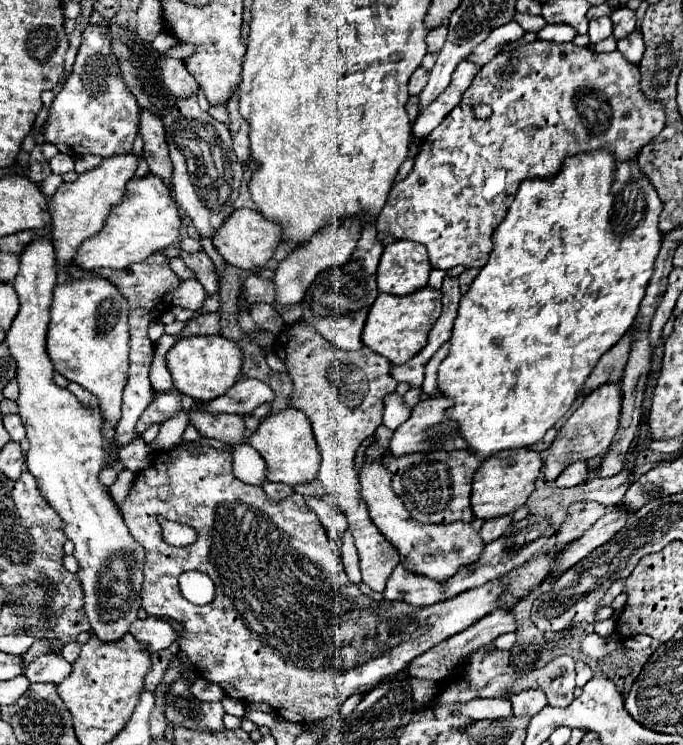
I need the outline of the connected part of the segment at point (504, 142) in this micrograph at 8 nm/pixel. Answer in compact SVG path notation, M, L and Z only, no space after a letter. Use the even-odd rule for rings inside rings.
M533 41L533 43L527 43L515 51L509 51L509 53L499 53L497 57L493 57L487 65L481 67L481 71L477 73L477 77L473 79L471 87L465 91L461 103L441 121L439 127L435 127L421 143L419 147L419 153L415 157L415 163L413 163L413 171L401 179L401 181L395 181L395 185L391 187L391 195L387 199L387 205L381 209L377 221L375 221L375 227L377 227L377 233L379 235L391 235L395 239L411 239L411 241L417 241L417 243L423 243L427 247L427 253L429 253L429 261L431 261L431 267L433 269L453 269L457 265L463 265L465 269L481 269L493 249L493 243L491 243L491 235L493 231L497 229L497 225L505 219L507 215L507 209L511 205L511 201L515 199L515 193L521 185L521 181L525 179L545 179L545 181L551 181L559 169L561 169L561 163L567 159L567 157L575 157L575 155L581 155L581 153L593 153L593 151L609 151L613 153L615 161L631 161L639 149L643 145L647 145L647 141L655 139L663 125L665 125L665 113L663 113L663 105L659 105L659 101L647 101L647 97L643 97L643 91L639 89L639 81L641 81L641 73L639 73L639 67L637 65L631 65L625 61L625 57L619 53L619 51L611 51L611 53L595 53L587 47L575 47L573 43L551 43L551 41ZM479 105L489 105L491 107L491 117L487 119L479 119L475 117L475 107Z

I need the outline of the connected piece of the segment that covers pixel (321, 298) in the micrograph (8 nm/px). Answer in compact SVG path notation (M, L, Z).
M349 261L345 265L327 269L317 275L317 279L311 283L303 297L303 321L307 325L313 325L323 339L327 339L331 345L343 351L355 351L363 349L361 331L365 327L367 313L377 299L379 289L375 285L375 277L367 275L357 261Z

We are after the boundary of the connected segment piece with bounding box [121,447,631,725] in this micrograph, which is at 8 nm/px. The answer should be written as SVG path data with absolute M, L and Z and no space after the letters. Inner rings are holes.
M175 447L171 451L155 453L153 465L143 469L143 473L137 473L137 481L121 507L125 525L145 549L143 609L151 617L171 617L183 623L185 631L179 639L179 647L187 653L203 679L221 685L233 699L269 703L277 715L301 725L331 717L347 697L369 693L383 679L407 669L415 657L467 629L487 613L499 607L511 609L517 599L525 597L543 579L561 575L587 553L607 543L625 525L631 513L627 507L617 505L561 553L531 559L505 577L489 581L479 589L459 593L459 597L441 601L439 605L409 607L407 603L375 601L353 585L345 573L339 549L331 543L315 513L307 509L305 497L293 493L279 503L269 501L263 487L247 485L233 475L233 455L229 449ZM159 515L167 521L193 527L197 531L197 541L187 547L165 543L157 521ZM185 571L201 571L215 581L215 597L211 603L193 605L181 595L179 577Z

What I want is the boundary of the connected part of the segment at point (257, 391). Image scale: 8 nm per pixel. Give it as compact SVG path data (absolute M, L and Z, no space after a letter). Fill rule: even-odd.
M249 377L239 379L225 395L215 397L207 403L199 403L197 407L203 411L209 411L213 415L221 413L237 413L237 415L247 415L255 407L259 407L265 401L273 401L273 393L269 385L263 385L263 381L255 381Z

